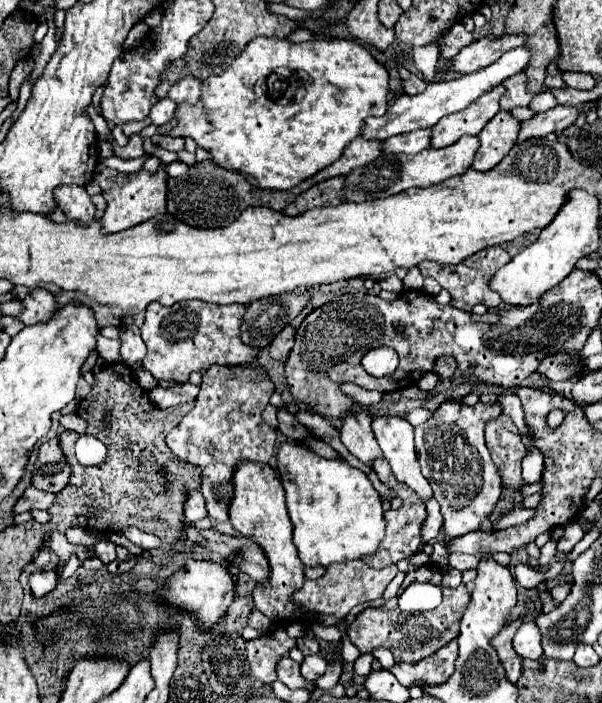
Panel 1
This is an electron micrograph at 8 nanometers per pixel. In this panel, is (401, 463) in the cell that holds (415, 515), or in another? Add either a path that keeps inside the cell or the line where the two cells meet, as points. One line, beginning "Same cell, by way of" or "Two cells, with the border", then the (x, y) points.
Two cells, with the border (384, 459), (389, 462), (392, 474), (396, 477), (396, 480), (411, 488), (420, 497), (420, 500), (425, 501)

